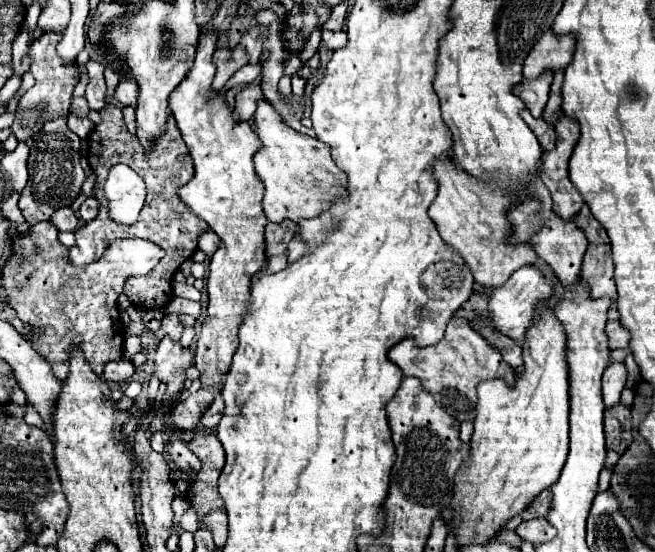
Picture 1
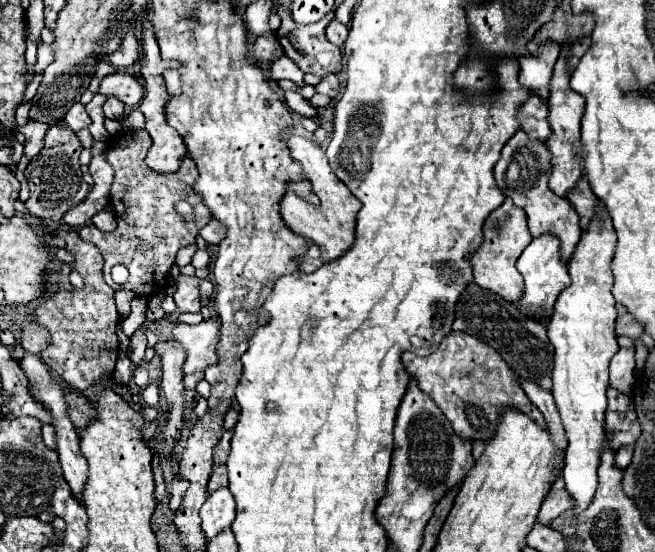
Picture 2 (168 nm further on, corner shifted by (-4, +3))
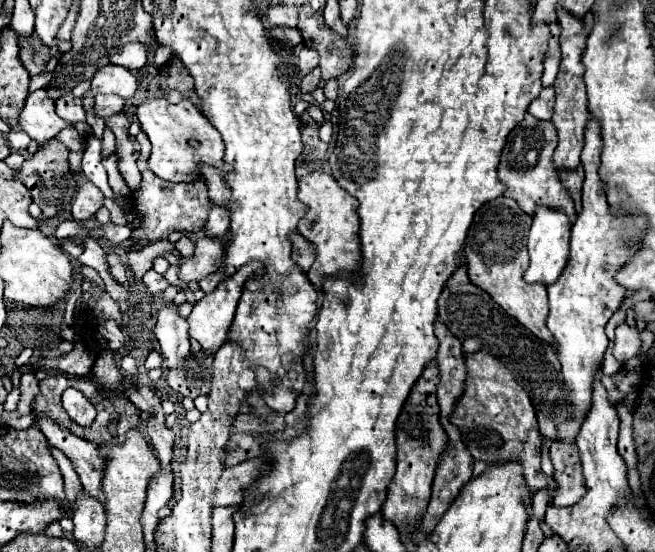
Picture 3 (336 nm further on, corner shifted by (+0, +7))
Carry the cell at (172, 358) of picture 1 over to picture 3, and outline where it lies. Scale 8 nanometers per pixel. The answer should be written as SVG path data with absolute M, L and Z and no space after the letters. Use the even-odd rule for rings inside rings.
M250 262L250 264L246 264L244 268L240 268L240 270L236 272L236 276L224 278L224 280L218 284L218 288L216 288L214 292L206 294L200 302L196 302L196 306L192 308L192 312L190 312L190 316L188 316L186 320L188 320L188 326L190 326L190 336L200 342L200 346L202 346L204 352L216 354L218 348L220 348L222 344L226 344L226 340L228 340L228 330L230 330L232 320L234 320L236 304L238 304L238 298L240 298L240 294L242 294L244 282L246 282L246 278L248 278L252 272L260 272L260 270L262 270L262 268L260 268L258 262L256 262L256 264Z

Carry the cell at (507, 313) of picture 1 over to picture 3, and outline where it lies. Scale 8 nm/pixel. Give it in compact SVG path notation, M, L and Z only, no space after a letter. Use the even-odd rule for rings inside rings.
M538 208L536 214L534 214L534 222L532 222L532 228L530 228L530 234L528 234L528 254L530 254L530 266L528 270L524 272L524 280L534 284L534 282L540 282L544 286L550 286L554 284L566 262L568 262L568 246L570 244L570 224L568 224L568 218L564 212L560 210L550 210L550 208Z

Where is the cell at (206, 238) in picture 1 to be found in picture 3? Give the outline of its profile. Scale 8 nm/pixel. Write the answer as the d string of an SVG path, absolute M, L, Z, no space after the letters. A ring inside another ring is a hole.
M212 206L204 226L204 234L208 238L224 238L228 232L228 222L230 222L230 212L224 210L222 206Z

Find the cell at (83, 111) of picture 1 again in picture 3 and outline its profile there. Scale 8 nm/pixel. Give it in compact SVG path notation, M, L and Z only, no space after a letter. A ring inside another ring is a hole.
M98 94L98 96L94 96L94 114L100 118L106 118L106 116L112 116L116 112L122 112L124 104L126 104L126 100L120 96Z

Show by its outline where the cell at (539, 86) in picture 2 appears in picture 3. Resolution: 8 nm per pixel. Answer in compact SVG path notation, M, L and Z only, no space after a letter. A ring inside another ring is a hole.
M550 24L550 40L548 40L548 50L544 54L544 74L542 74L542 86L552 86L558 64L560 64L560 46L558 46L558 36L560 36L560 26Z

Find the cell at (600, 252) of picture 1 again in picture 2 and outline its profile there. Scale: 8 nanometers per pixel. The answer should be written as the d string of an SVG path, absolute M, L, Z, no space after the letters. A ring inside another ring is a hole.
M582 176L578 180L578 184L568 192L566 198L576 206L576 212L580 216L580 224L582 224L582 228L586 228L588 222L590 222L590 218L596 212L596 198L594 198L594 194L590 190L588 180Z

